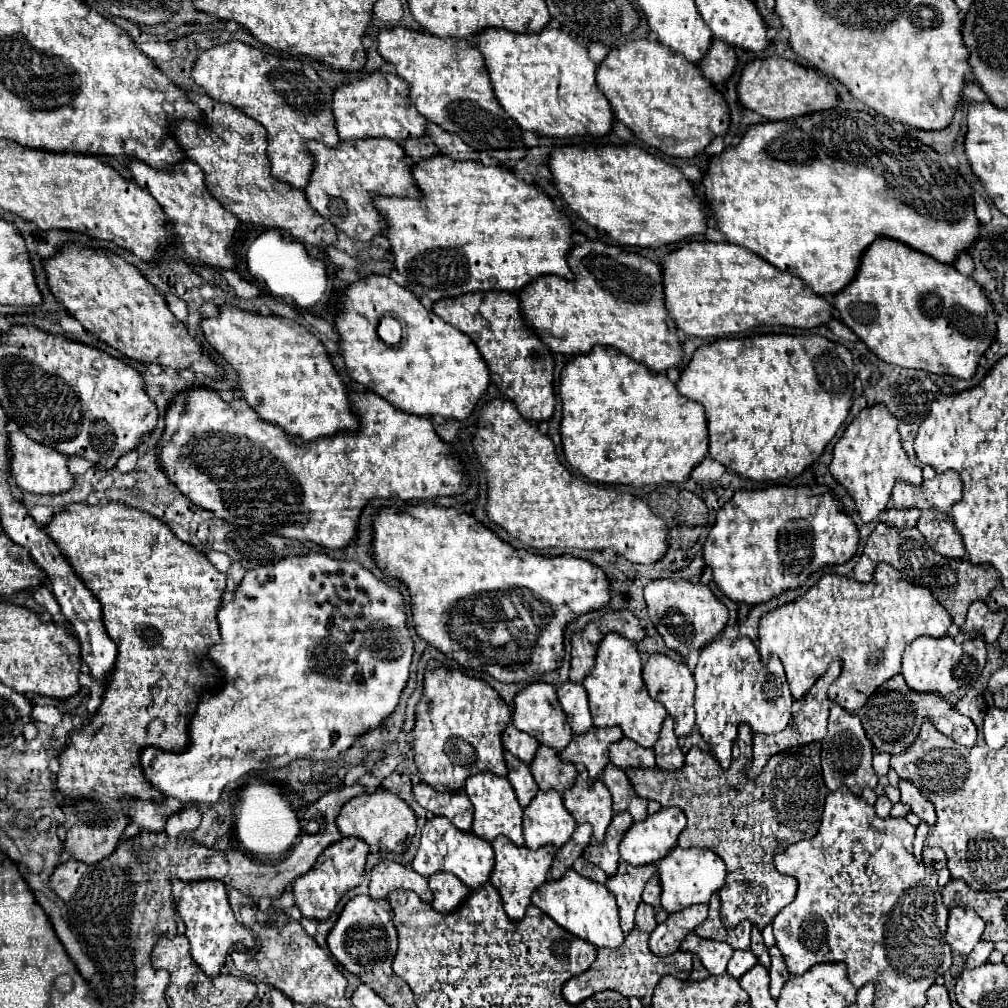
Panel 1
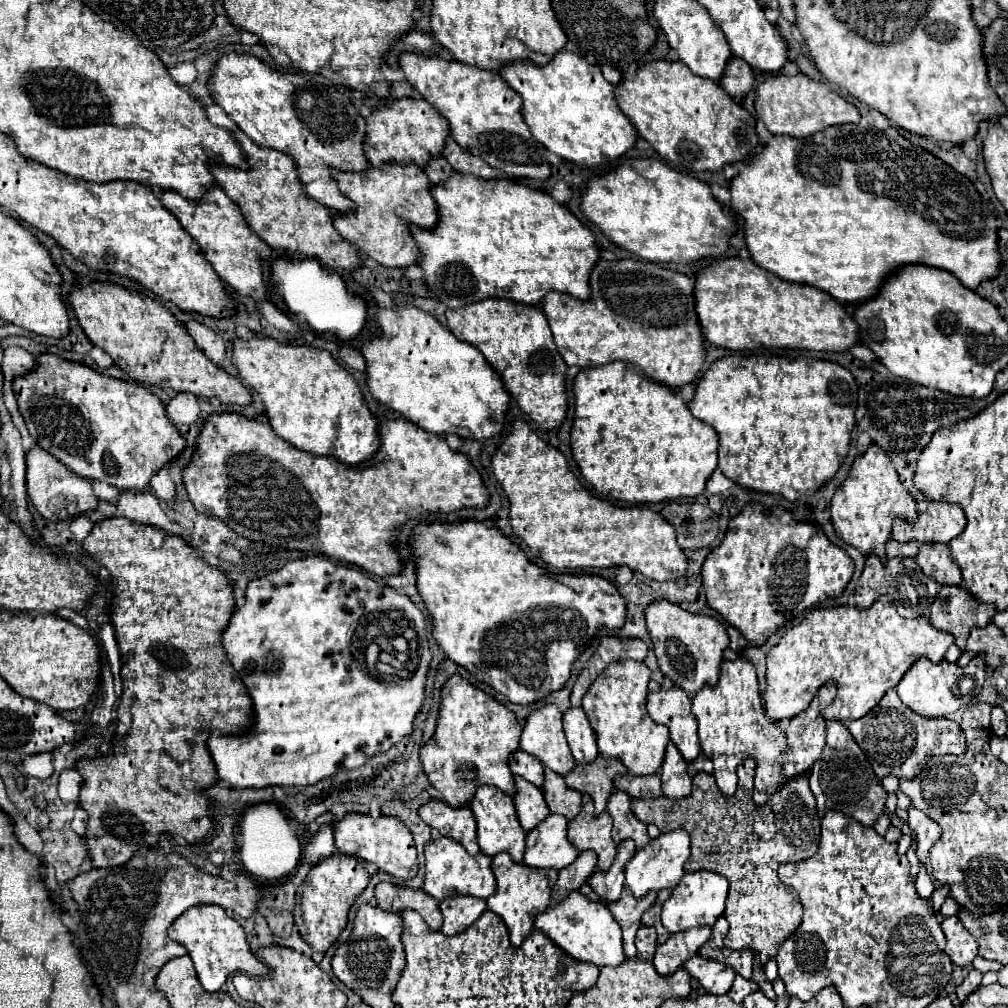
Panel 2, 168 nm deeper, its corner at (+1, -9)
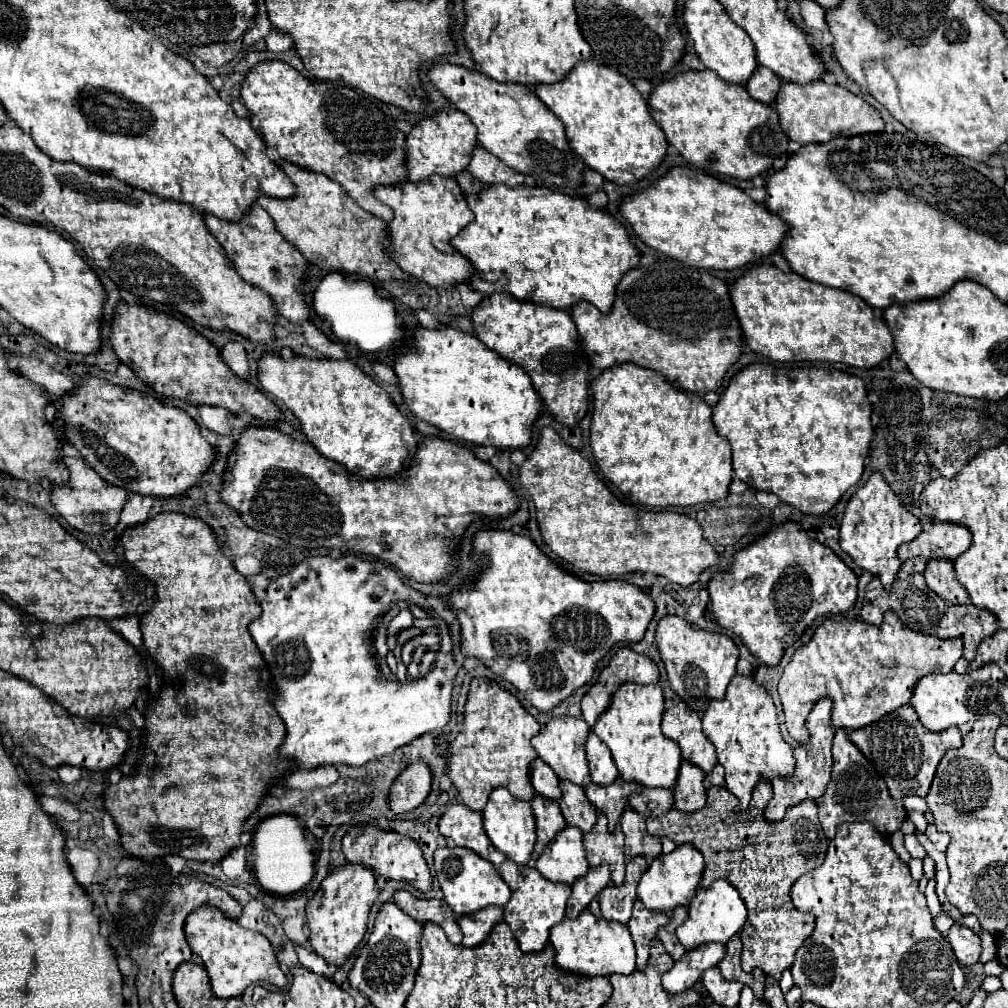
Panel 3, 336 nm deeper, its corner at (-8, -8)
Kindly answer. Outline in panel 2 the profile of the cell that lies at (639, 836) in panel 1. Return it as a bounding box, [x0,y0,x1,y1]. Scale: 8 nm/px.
[624,829,690,897]

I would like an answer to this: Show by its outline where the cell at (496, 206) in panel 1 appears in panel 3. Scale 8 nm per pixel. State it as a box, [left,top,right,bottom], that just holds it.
[453,184,639,312]

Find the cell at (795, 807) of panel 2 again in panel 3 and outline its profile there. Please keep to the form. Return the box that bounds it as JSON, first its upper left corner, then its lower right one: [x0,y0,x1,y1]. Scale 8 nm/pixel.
[647,786,829,982]

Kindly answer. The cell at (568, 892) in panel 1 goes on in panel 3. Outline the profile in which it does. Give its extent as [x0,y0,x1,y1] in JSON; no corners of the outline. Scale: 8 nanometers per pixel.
[551,910,635,976]

